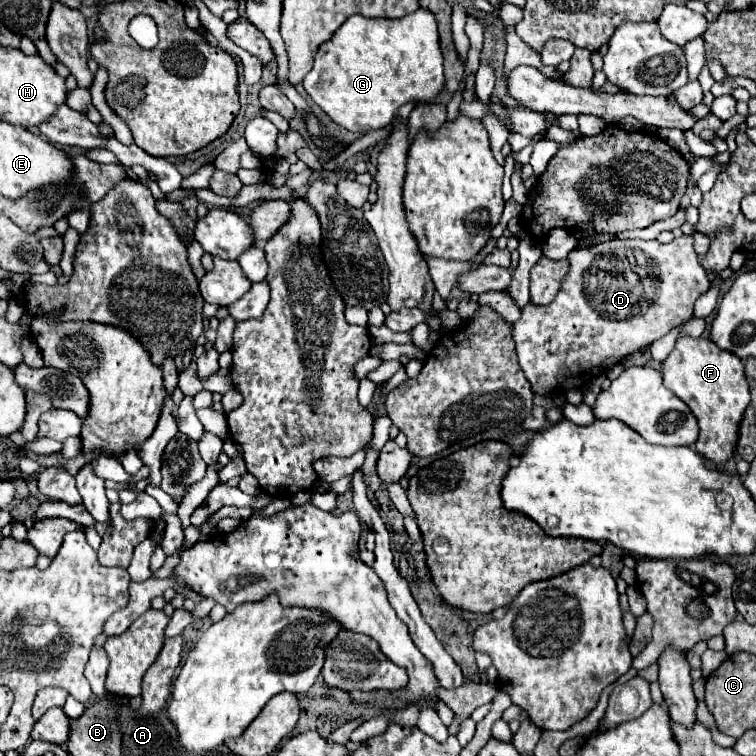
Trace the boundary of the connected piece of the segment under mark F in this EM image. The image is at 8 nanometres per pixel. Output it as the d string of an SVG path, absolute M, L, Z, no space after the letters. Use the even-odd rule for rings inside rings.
M680 337L674 351L662 363L662 375L664 385L672 389L698 419L699 437L694 443L694 449L704 459L716 465L724 465L734 455L738 427L750 403L744 363L728 351L720 351L710 339Z

